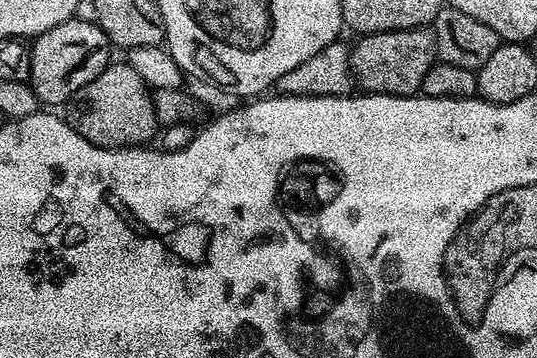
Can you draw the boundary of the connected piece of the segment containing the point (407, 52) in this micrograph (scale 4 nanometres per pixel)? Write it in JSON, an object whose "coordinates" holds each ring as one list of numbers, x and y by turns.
{"coordinates":[[412,27,411,29,399,29,398,31,384,31,383,33,375,33,374,35,363,35,356,40,357,44,352,44,349,52,349,64,353,70,353,82,362,92,371,95,415,95,418,94,423,85,423,77,427,77,427,69,431,69,434,63,438,62,437,46,435,45,435,37,429,27]]}

